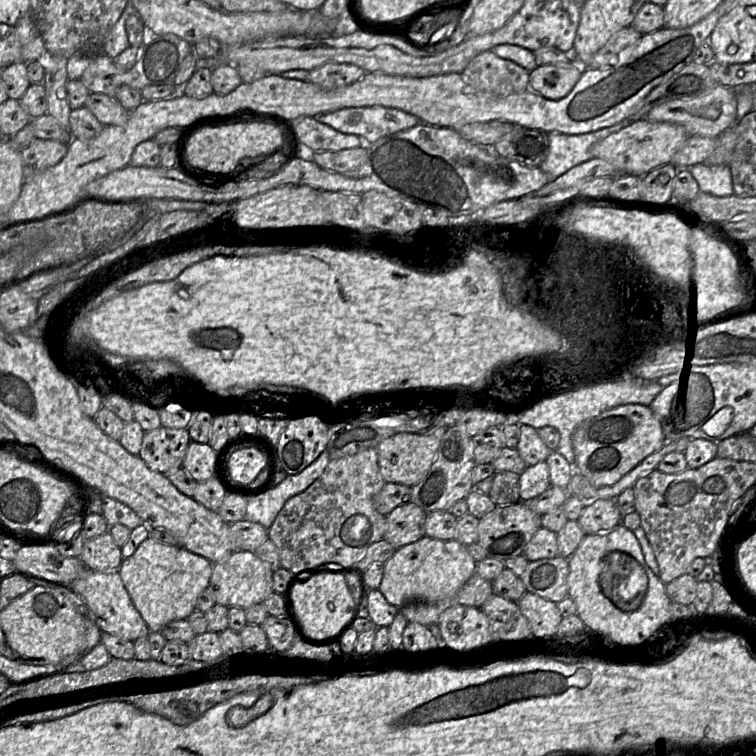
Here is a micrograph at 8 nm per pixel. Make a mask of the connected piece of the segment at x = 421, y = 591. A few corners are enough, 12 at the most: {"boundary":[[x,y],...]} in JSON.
{"boundary":[[423,536],[384,563],[393,606],[451,599],[475,573],[457,540]]}

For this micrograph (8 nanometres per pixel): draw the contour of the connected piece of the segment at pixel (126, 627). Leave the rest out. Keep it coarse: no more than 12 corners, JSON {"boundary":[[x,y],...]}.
{"boundary":[[118,571],[64,585],[102,633],[134,642],[150,630]]}

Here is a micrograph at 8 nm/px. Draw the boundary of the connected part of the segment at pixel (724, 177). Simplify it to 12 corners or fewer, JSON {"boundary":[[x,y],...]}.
{"boundary":[[699,163],[688,168],[700,191],[734,195],[728,165]]}

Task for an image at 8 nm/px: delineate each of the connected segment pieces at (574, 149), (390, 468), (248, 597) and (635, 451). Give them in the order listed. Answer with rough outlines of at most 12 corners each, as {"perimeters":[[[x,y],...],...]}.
{"perimeters":[[[630,123],[576,135],[548,133],[539,167],[551,182],[592,159],[595,143]],[[448,427],[397,433],[378,446],[385,482],[412,487]],[[254,552],[212,563],[217,604],[244,610],[273,591],[273,571]],[[626,404],[573,432],[574,471],[614,485],[665,444],[650,407]]]}

